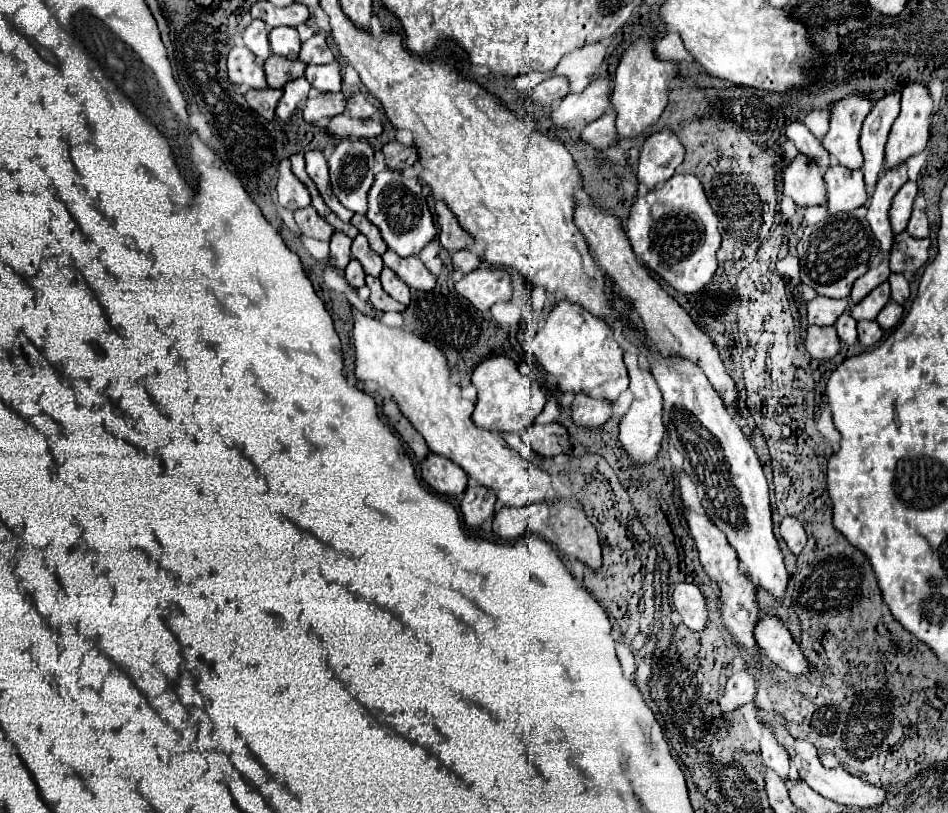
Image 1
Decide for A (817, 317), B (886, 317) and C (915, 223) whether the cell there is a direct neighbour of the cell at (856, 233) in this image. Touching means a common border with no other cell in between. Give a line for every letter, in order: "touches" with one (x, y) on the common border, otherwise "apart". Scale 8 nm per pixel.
A: touches (832, 297)
B: apart
C: apart

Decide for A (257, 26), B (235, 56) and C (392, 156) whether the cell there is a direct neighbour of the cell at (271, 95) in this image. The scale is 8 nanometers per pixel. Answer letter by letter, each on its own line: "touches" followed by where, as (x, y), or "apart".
A: apart
B: touches (259, 89)
C: apart

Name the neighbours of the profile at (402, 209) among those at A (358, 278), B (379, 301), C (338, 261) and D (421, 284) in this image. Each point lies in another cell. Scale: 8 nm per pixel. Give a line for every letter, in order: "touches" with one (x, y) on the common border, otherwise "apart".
A: apart
B: apart
C: apart
D: touches (400, 255)

